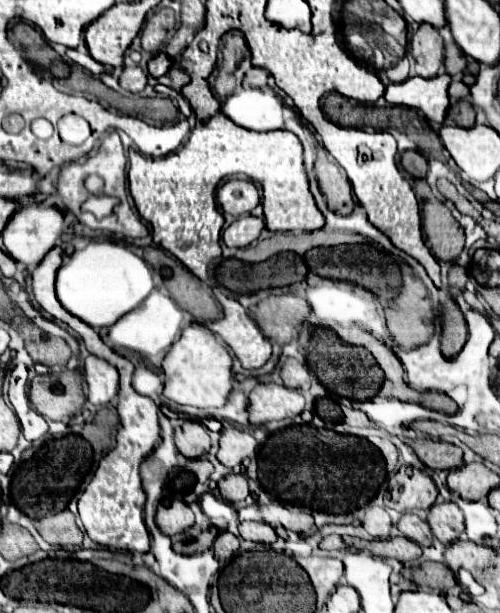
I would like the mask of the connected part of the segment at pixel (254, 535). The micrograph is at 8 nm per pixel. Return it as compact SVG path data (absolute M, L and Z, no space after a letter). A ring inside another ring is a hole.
M245 521L245 523L241 523L239 533L247 541L255 541L255 543L263 543L263 545L271 545L277 539L275 529L271 525L267 525L267 523L261 523L261 521Z

